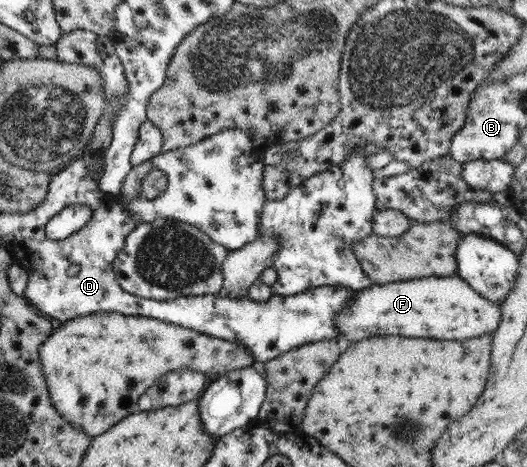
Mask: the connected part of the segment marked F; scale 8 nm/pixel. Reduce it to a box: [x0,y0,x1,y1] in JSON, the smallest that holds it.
[333,276,500,341]

